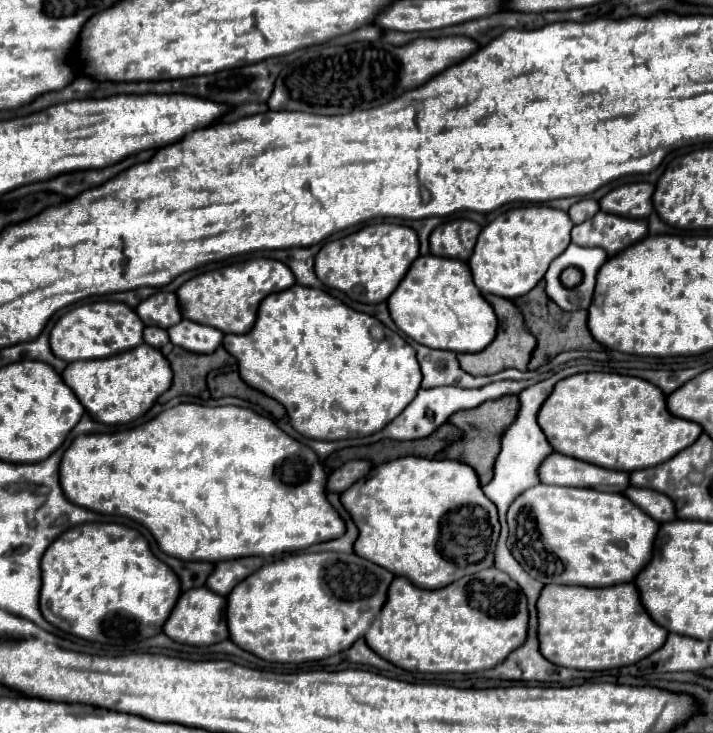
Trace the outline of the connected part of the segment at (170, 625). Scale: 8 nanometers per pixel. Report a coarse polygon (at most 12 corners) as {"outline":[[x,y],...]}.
{"outline":[[206,586],[180,594],[164,634],[210,646],[228,638],[226,598]]}

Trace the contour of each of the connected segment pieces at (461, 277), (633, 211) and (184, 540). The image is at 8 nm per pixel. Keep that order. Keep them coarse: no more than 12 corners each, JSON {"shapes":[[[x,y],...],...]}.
{"shapes":[[[418,256],[388,298],[418,344],[484,350],[496,314],[466,262]],[[648,182],[616,186],[600,200],[602,212],[648,218]],[[178,404],[64,452],[82,508],[178,560],[344,534],[316,452]]]}

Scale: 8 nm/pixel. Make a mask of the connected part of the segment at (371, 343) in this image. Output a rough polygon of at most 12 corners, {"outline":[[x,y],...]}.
{"outline":[[294,284],[222,344],[314,440],[382,430],[414,348]]}

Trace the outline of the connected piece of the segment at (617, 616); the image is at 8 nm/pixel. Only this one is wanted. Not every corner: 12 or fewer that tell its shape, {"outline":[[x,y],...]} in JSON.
{"outline":[[632,582],[546,584],[540,652],[566,668],[636,664],[668,636]]}

